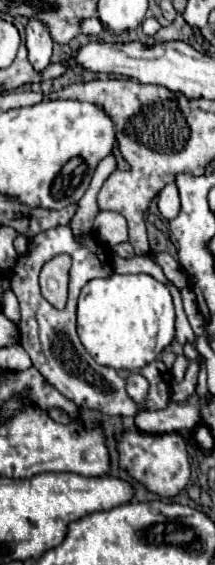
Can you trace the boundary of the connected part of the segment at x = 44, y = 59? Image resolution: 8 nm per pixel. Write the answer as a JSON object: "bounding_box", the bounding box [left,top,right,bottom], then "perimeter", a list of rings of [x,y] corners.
{"bounding_box":[25,20,53,72],"perimeter":[[[29,20],[27,28],[25,28],[25,46],[27,46],[27,58],[31,62],[31,66],[41,72],[49,66],[51,60],[51,48],[53,48],[53,40],[47,32],[47,28],[43,28],[43,24],[39,24],[39,20]]]}

